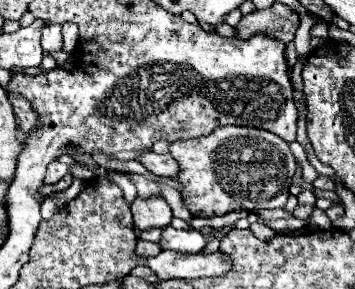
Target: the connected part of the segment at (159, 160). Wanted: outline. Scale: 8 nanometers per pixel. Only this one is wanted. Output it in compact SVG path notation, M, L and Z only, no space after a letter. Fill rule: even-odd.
M146 152L146 154L136 156L136 160L156 176L176 176L178 164L176 164L176 160L172 160L170 154L160 156L156 152Z

